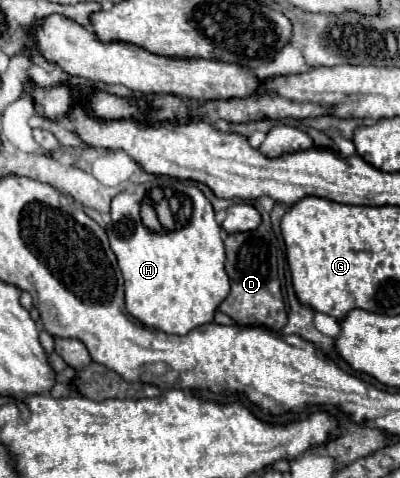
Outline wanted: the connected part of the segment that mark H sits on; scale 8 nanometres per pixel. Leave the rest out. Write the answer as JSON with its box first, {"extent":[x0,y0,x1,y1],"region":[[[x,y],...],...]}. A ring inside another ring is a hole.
{"extent":[106,176,230,336],"region":[[[162,176],[154,182],[140,184],[134,194],[120,192],[112,200],[110,214],[112,222],[106,226],[106,234],[124,276],[128,314],[144,326],[178,336],[212,322],[214,312],[230,292],[230,282],[224,270],[222,228],[214,220],[210,200],[196,186]],[[154,186],[158,194],[172,196],[170,208],[176,230],[150,232],[140,222],[140,202]]]}

